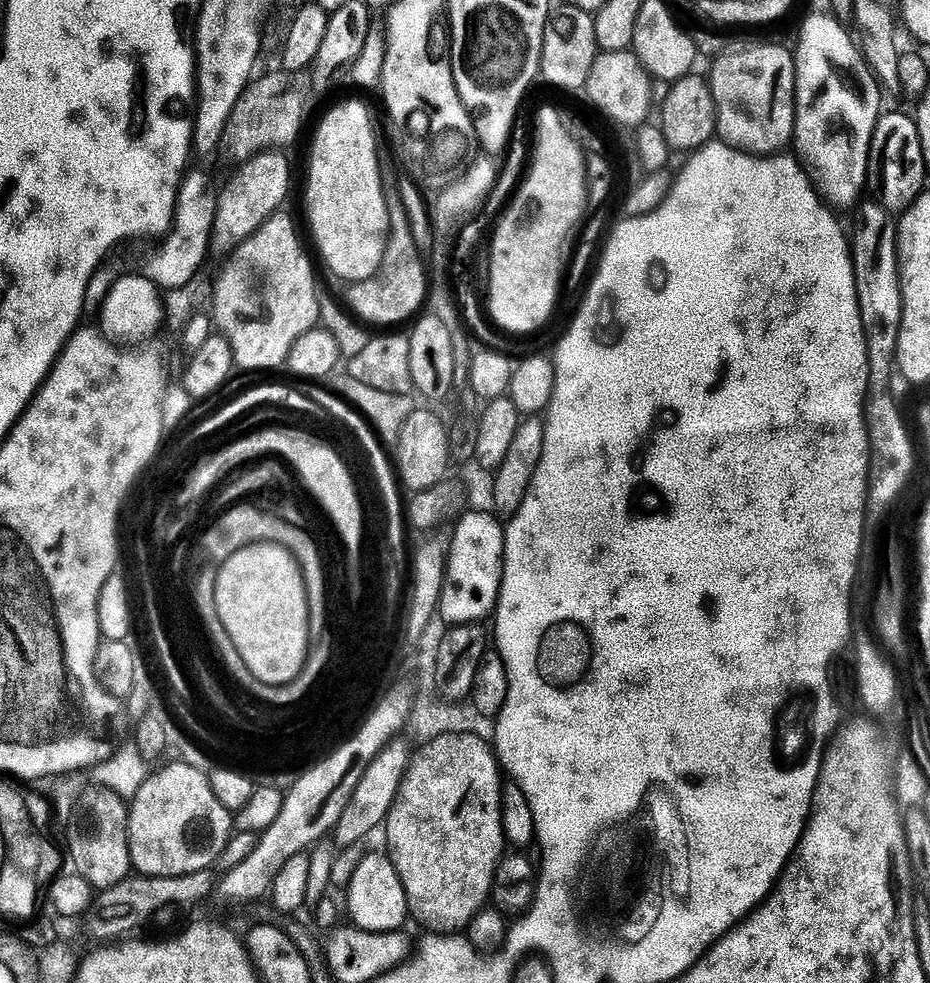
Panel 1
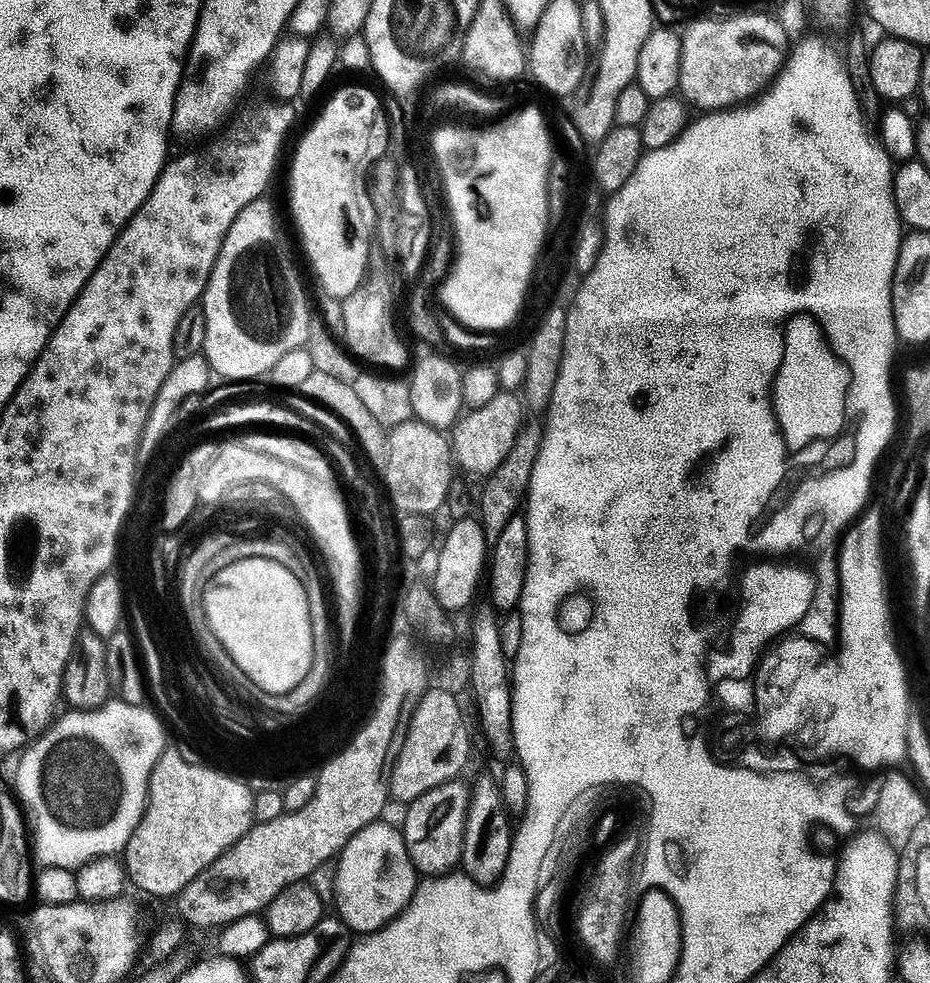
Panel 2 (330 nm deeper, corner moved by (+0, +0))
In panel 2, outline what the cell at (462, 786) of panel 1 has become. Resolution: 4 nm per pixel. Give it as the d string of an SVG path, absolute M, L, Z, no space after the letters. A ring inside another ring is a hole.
M453 782L435 788L407 805L402 823L404 841L417 873L424 878L447 876L461 867L464 831L468 822L470 788L466 783Z

